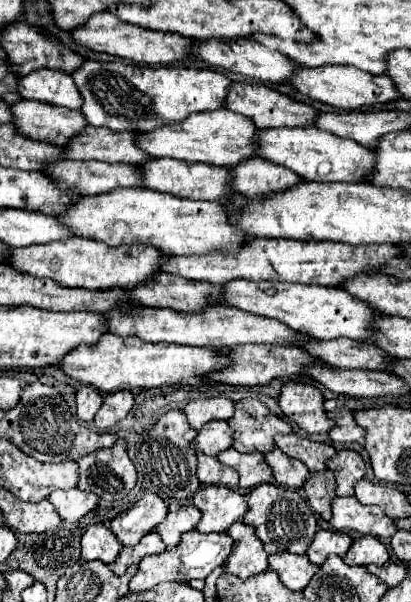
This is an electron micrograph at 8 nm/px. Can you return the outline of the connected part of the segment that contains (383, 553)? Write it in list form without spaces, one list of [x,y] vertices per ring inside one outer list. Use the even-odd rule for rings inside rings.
[[[357,538],[351,544],[347,556],[343,556],[343,562],[359,564],[359,566],[369,566],[369,564],[383,566],[387,560],[389,560],[387,548],[377,538]]]

